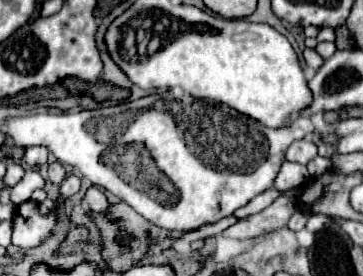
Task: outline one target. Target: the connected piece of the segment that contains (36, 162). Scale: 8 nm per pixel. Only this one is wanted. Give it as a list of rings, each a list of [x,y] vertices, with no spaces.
[[[27,147],[25,149],[25,155],[23,155],[23,161],[31,167],[41,167],[47,163],[47,149],[43,147]]]

